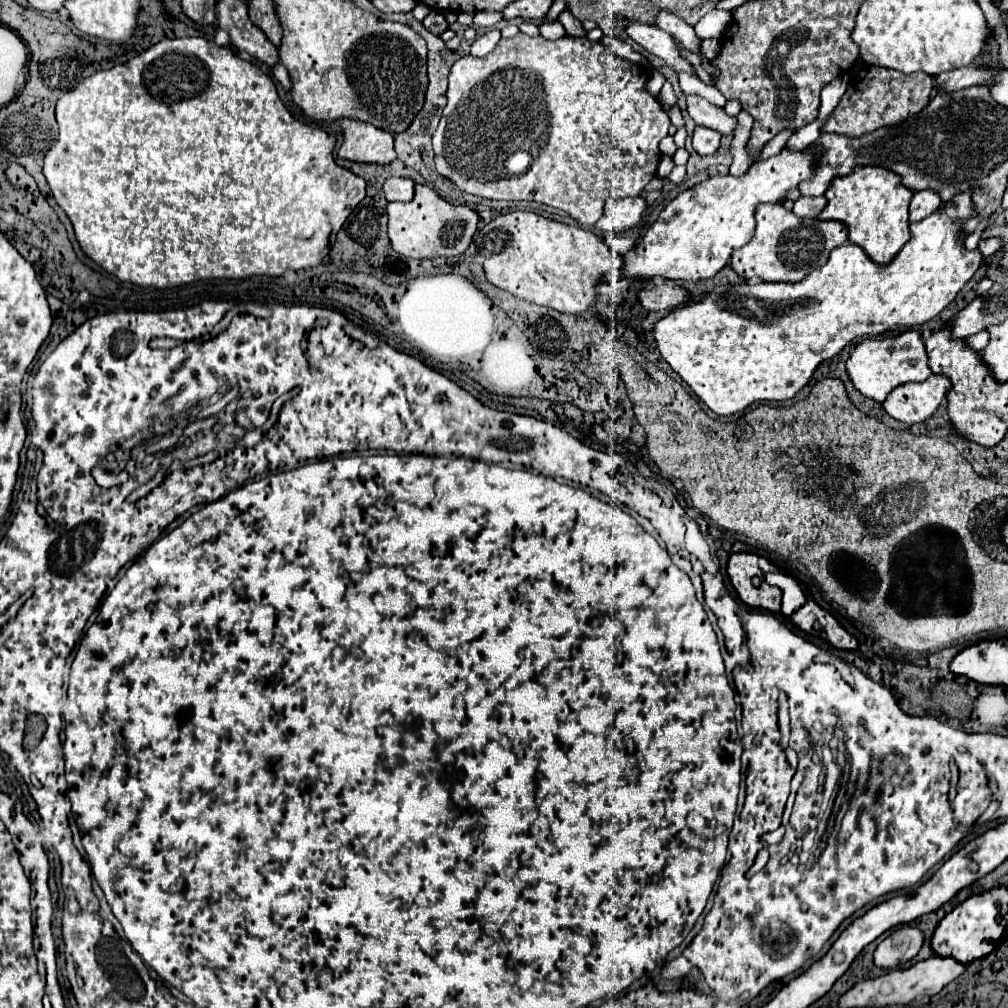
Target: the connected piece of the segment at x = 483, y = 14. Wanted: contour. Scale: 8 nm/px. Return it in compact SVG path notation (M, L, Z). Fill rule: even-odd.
M478 11L474 13L474 25L478 27L492 27L502 19L502 15L498 11Z

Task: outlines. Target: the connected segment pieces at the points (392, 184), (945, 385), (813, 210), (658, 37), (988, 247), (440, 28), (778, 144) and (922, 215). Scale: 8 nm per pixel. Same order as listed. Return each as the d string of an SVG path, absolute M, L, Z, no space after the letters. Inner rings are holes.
M392 177L382 185L382 191L388 201L410 201L414 197L414 181L406 177Z
M930 375L924 383L906 383L896 387L882 403L884 411L906 425L926 421L946 399L950 381L942 375Z
M800 197L794 203L794 215L798 217L818 217L818 213L826 207L826 197Z
M630 21L626 25L626 33L628 33L628 37L632 41L636 41L648 53L664 59L668 63L668 67L672 67L674 71L694 73L690 63L684 57L680 57L678 47L676 47L672 35L668 35L662 29L658 29L656 25L646 25L646 23L638 23L638 21Z
M996 237L981 239L978 244L978 248L984 258L996 253L1001 248L1001 246L1002 240Z
M430 11L430 15L422 21L422 25L428 29L428 31L432 31L434 35L440 35L440 33L444 33L446 29L448 29L448 23L446 23L446 19L444 19L444 13L442 11Z
M780 131L772 141L768 141L768 143L764 145L762 155L760 155L758 159L762 161L762 159L768 159L768 157L772 157L772 155L778 155L778 153L782 151L782 147L786 145L786 141L788 141L790 135L792 135L792 131Z
M918 191L914 193L912 201L910 201L910 223L918 223L922 219L926 219L928 215L932 215L934 211L938 211L938 207L942 207L942 201L938 199L938 195L934 195L934 191Z

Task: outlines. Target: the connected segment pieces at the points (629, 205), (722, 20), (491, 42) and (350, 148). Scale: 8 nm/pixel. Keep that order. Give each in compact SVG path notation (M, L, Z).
M610 197L594 227L602 233L624 233L640 221L644 209L646 203L642 197Z
M714 9L694 25L694 31L700 39L708 39L708 37L720 39L730 27L730 23L732 23L732 15L728 11Z
M488 31L472 43L470 55L472 57L484 57L498 45L498 41L500 41L500 31Z
M342 119L344 141L338 149L340 159L356 163L388 165L396 159L394 137L382 129L370 127L368 123L356 123L354 119Z

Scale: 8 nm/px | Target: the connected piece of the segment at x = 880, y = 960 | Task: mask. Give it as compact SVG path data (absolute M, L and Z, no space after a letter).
M900 927L876 947L874 965L884 969L894 969L896 965L916 957L922 943L924 943L924 933L918 927Z

